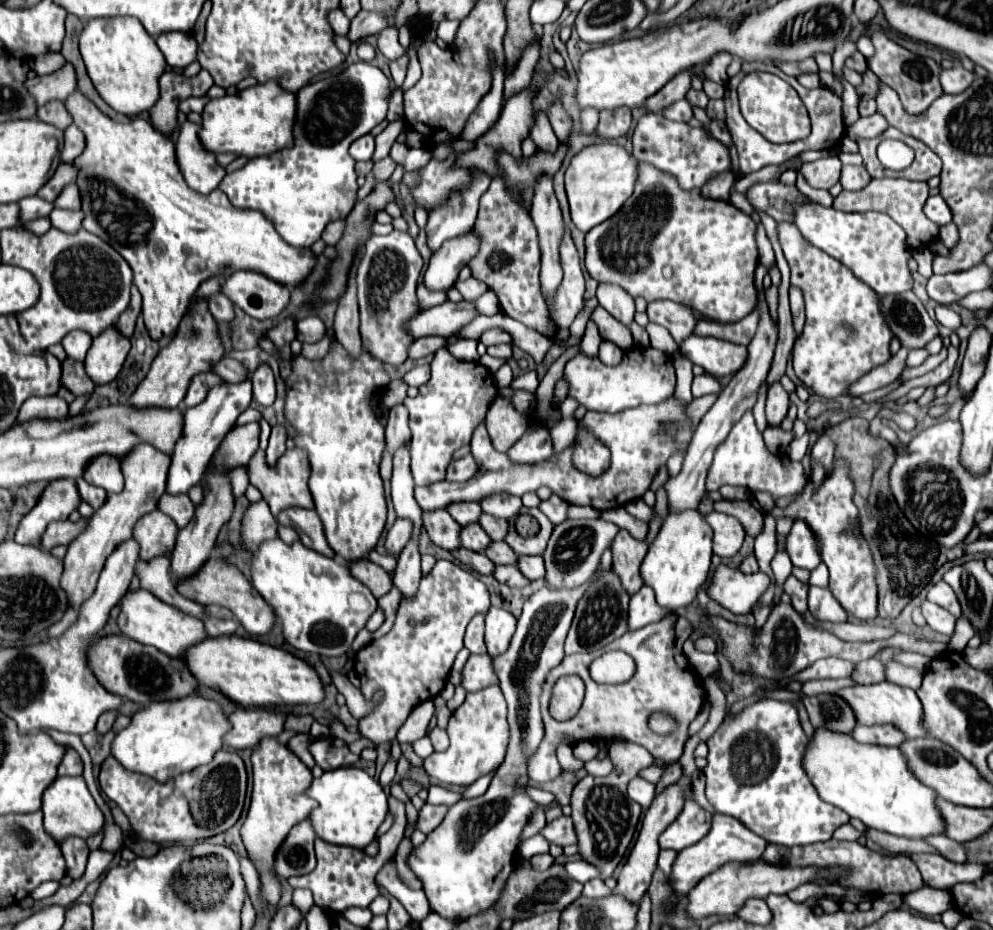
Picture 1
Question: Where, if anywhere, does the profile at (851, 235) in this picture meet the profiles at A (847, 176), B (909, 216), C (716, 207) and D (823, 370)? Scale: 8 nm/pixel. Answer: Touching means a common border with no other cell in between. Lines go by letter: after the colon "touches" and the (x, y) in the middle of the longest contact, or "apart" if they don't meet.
A: apart
B: touches (883, 213)
C: apart
D: touches (836, 259)

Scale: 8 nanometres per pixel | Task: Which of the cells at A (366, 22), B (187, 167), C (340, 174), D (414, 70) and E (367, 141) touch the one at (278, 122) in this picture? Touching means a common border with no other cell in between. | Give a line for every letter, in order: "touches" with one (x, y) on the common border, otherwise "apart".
A: apart
B: touches (202, 143)
C: touches (292, 134)
D: apart
E: apart

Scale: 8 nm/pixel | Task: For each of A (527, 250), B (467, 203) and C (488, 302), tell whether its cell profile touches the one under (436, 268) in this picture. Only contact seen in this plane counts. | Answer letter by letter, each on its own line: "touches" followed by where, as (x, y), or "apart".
A: touches (478, 245)
B: touches (453, 238)
C: apart

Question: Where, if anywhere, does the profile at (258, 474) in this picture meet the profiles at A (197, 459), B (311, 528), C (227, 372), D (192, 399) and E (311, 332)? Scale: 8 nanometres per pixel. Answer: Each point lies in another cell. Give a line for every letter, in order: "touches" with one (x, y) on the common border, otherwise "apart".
A: apart
B: touches (295, 506)
C: apart
D: apart
E: apart

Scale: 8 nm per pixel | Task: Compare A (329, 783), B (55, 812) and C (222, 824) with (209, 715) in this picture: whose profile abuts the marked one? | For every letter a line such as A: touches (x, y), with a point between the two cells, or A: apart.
A: apart
B: apart
C: touches (154, 777)

